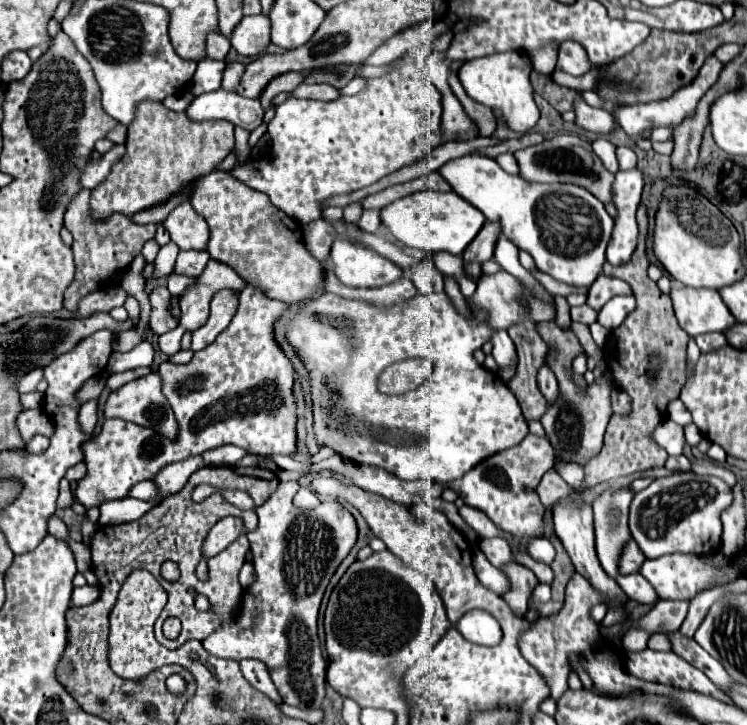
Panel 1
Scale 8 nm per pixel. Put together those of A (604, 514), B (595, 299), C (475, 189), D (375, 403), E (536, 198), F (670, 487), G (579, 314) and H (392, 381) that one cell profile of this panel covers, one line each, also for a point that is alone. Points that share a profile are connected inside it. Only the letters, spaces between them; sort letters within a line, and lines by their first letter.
A
B
C E
D
F
G
H

